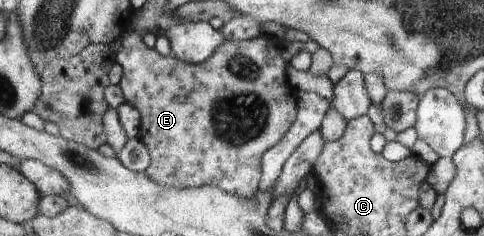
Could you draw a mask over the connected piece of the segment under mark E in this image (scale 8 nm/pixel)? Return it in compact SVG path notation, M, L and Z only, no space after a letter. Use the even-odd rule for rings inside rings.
M128 31L121 36L120 48L115 54L123 68L119 85L126 103L140 112L137 136L148 148L151 158L145 173L156 184L179 189L216 185L233 195L254 196L261 181L262 154L288 132L298 112L296 92L285 73L288 62L280 56L283 42L266 35L243 41L226 39L208 60L195 65L173 55L162 56L144 44L138 31Z

